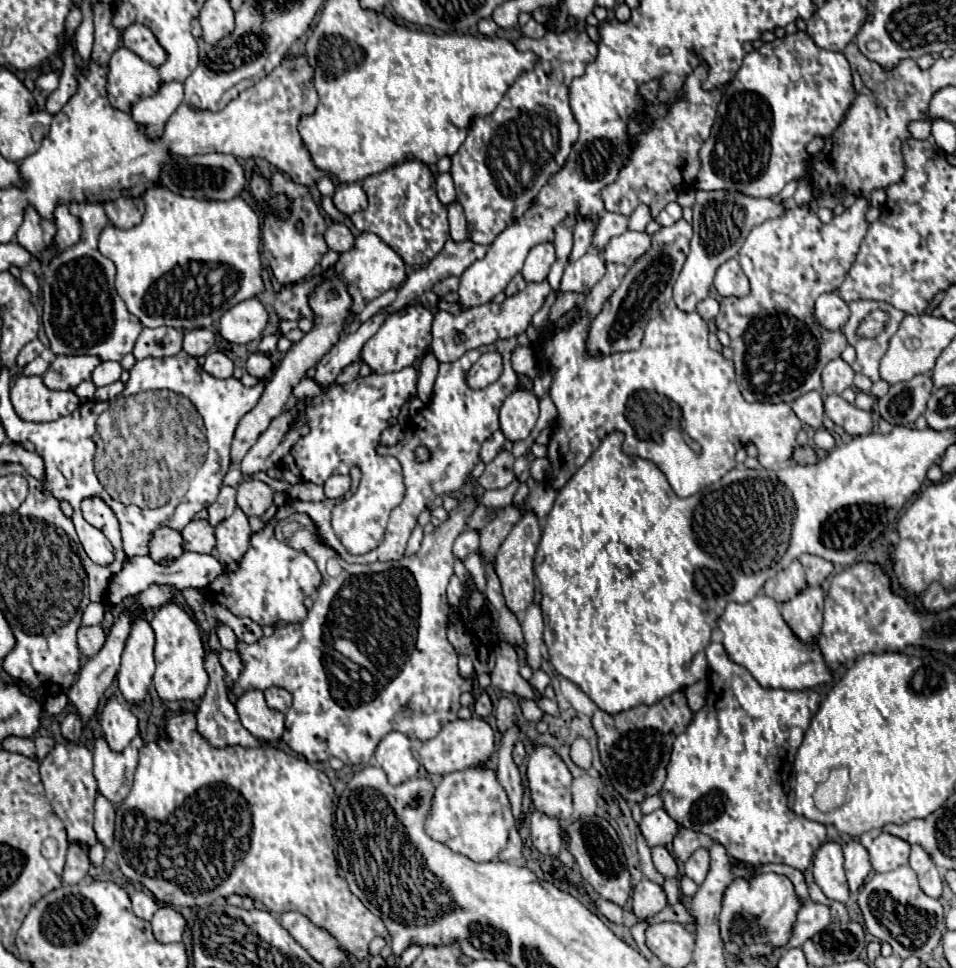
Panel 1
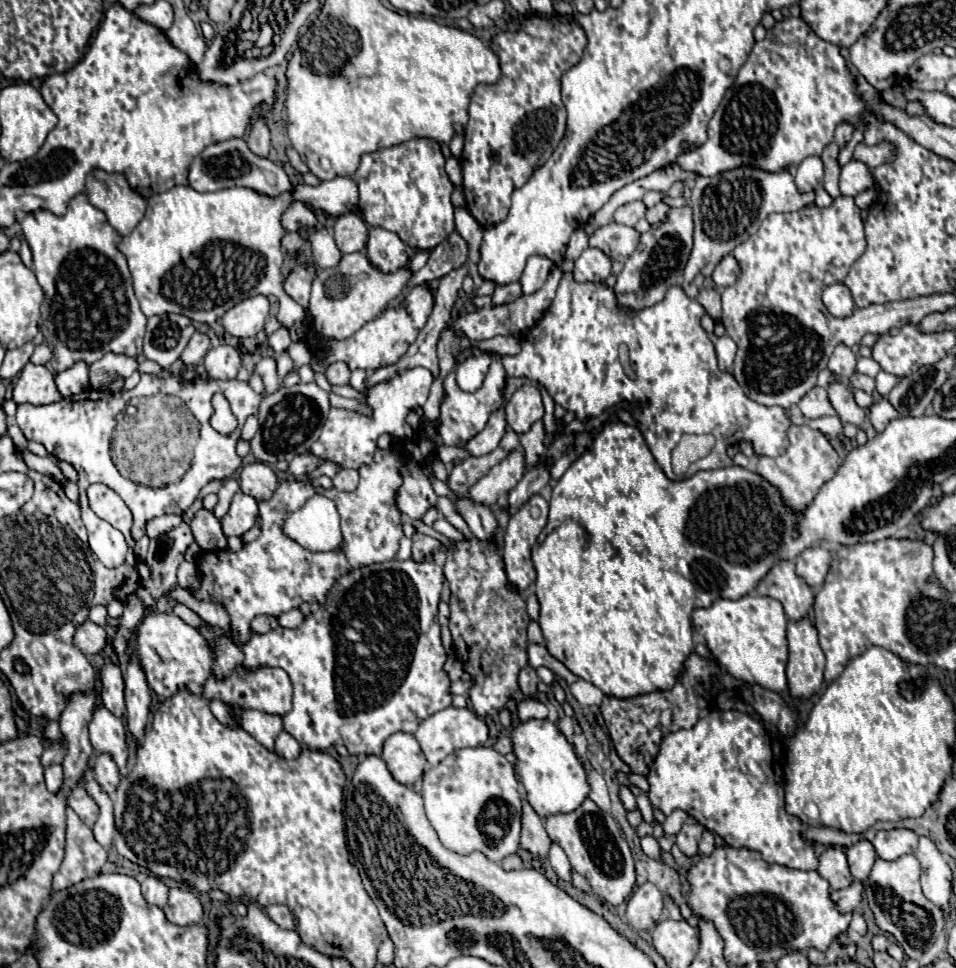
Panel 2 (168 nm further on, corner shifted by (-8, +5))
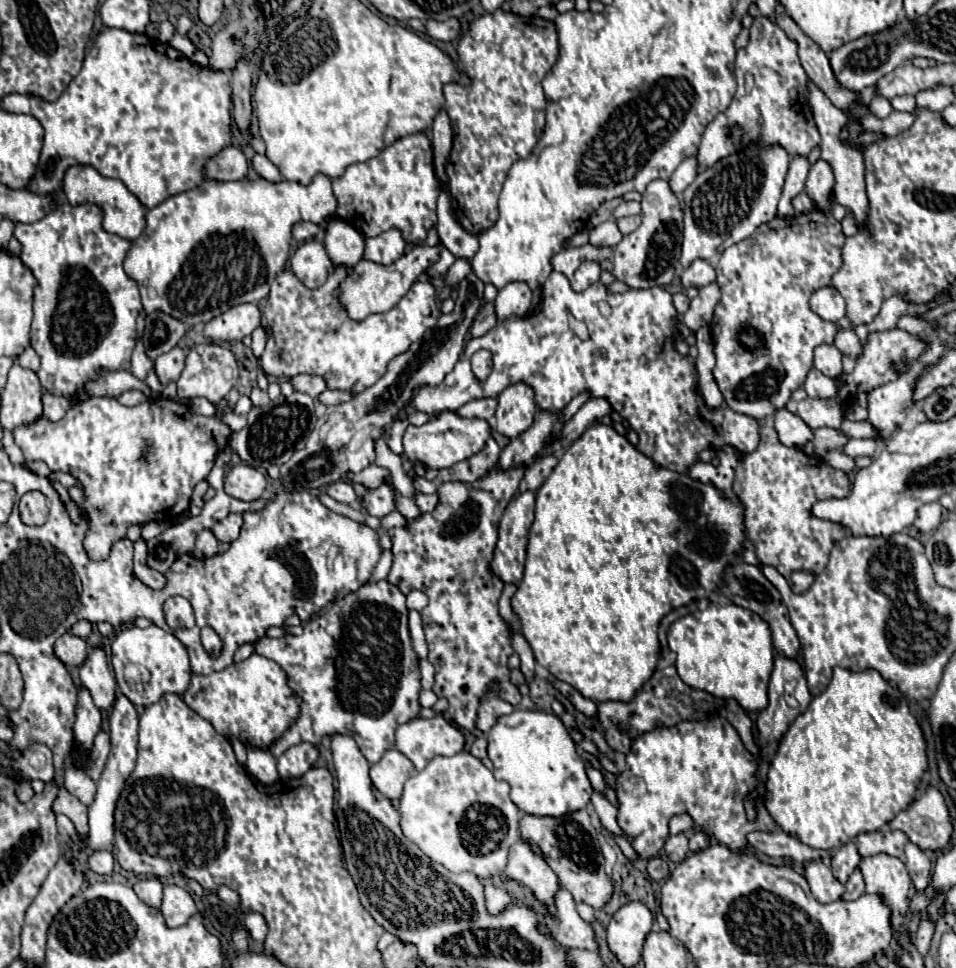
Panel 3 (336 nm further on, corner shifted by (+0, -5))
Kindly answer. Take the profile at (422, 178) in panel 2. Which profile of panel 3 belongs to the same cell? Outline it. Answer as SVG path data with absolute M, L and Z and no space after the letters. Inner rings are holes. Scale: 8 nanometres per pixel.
M418 132L418 134L410 134L410 136L404 136L404 138L398 138L398 140L392 142L390 146L386 146L378 156L374 156L374 158L362 162L362 164L352 164L352 166L348 166L346 172L344 172L344 176L332 180L332 190L334 190L336 202L338 202L338 206L336 206L336 216L342 218L342 220L346 220L350 226L356 226L356 230L360 230L364 236L378 236L378 234L386 232L388 228L398 228L408 244L420 244L420 242L424 242L428 230L436 224L436 200L438 200L438 194L440 194L440 184L438 184L438 178L436 178L434 166L432 166L432 146L430 146L428 136L426 136L424 132Z

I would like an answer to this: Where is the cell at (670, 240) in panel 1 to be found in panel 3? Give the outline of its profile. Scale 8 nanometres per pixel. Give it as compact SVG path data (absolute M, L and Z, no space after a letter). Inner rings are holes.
M652 180L642 194L642 224L614 248L612 274L632 288L666 286L676 274L682 244L682 210L668 180Z

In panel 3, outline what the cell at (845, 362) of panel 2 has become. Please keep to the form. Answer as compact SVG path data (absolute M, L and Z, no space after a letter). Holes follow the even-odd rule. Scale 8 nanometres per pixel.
M824 344L814 350L814 368L818 368L828 378L838 378L842 374L842 354L834 344Z

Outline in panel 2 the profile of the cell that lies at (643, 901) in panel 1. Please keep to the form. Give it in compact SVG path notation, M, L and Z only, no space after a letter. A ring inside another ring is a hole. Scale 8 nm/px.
M646 882L632 892L626 908L626 918L634 930L648 930L658 922L662 908L664 908L662 892L654 884Z

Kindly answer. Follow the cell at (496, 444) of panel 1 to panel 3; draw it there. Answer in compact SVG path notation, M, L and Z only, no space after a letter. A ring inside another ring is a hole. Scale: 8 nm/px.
M442 410L436 414L436 418L428 420L422 426L408 426L404 432L404 456L408 460L422 462L424 466L442 470L448 468L460 460L466 460L480 452L490 438L490 426L486 420L480 418L462 418L456 412Z

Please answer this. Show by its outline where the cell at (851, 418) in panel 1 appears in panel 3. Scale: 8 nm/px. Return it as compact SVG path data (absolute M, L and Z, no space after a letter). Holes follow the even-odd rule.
M812 368L806 374L806 380L804 380L802 388L806 390L806 394L810 398L832 398L838 392L836 382L832 378L828 378L828 376L820 374L820 370L816 370L816 368Z

